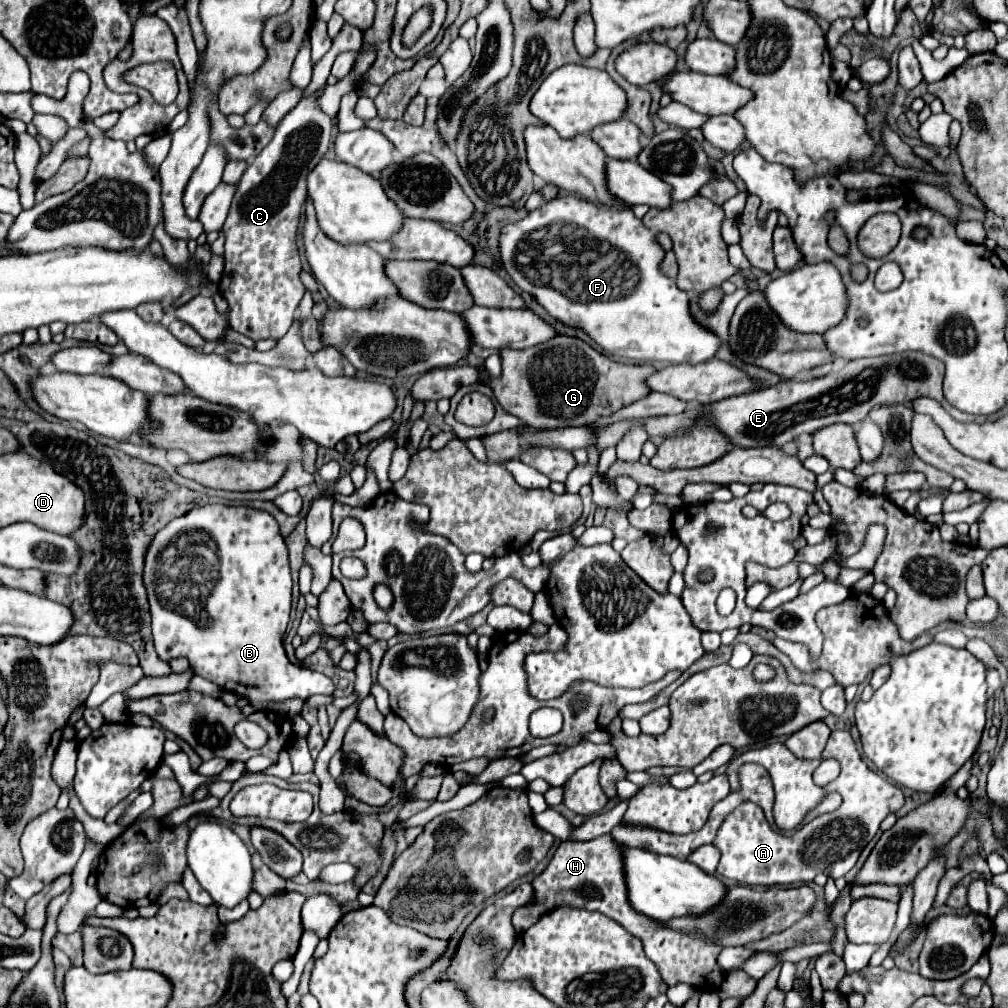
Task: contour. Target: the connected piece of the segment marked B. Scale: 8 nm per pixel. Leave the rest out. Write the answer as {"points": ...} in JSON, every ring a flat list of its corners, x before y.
{"points":[[223,504,195,506,157,532,147,550,143,580,151,604,155,650,163,660,169,662,175,656,189,658,191,668,199,676,245,696,257,708,295,696,307,700,313,694,333,694,336,686,331,678,317,670,295,666,285,656,283,634,291,612,291,572,285,540,269,512]]}

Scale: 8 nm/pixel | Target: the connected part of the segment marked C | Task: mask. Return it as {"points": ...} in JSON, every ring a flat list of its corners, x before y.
{"points":[[325,86,305,96,279,122,273,140,243,172,223,224,225,270,219,282,219,294,229,304,231,328,255,342,283,338,305,294,305,286,299,280,301,260,295,232,301,206,307,200,305,178,331,144,331,118,317,104]]}

